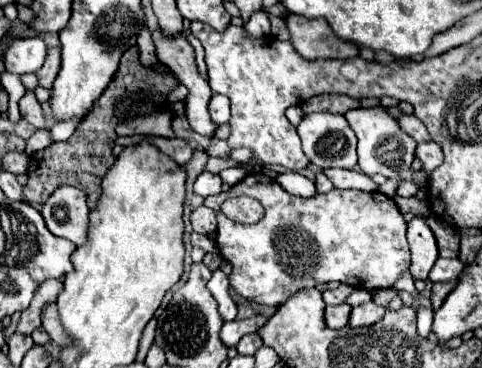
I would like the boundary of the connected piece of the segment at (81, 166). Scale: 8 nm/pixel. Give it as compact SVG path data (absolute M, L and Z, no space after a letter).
M132 46L124 56L118 72L104 90L104 94L94 102L92 112L78 124L76 132L66 142L56 142L40 152L30 156L28 184L24 186L24 202L44 204L52 192L64 184L80 188L88 198L88 208L94 208L100 198L100 182L108 168L114 164L112 146L116 138L116 126L128 118L158 112L166 108L166 94L178 86L178 80L172 74L162 74L148 70L138 62L138 50Z

